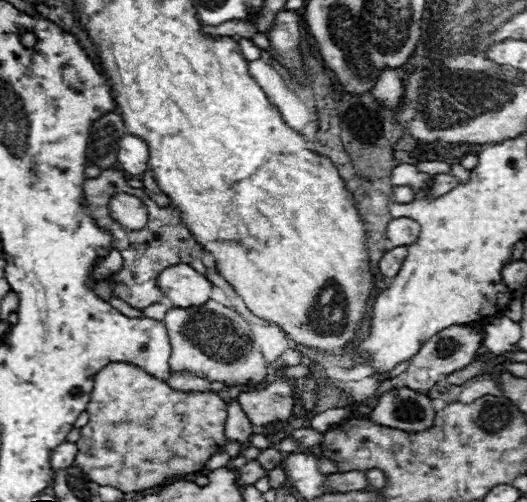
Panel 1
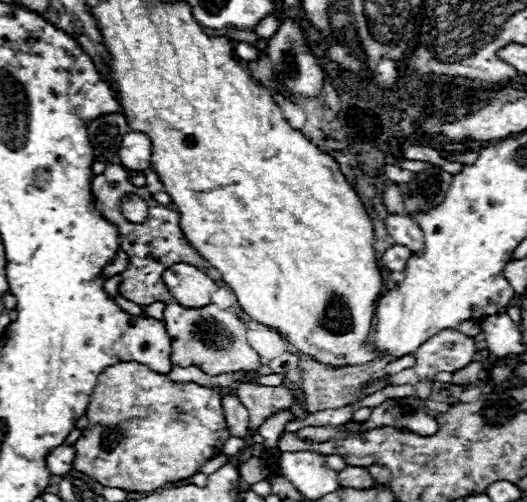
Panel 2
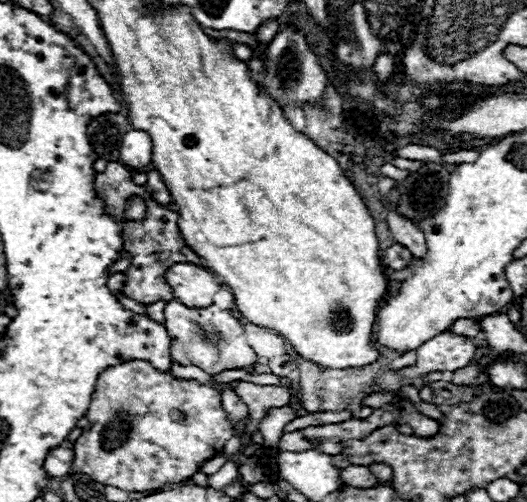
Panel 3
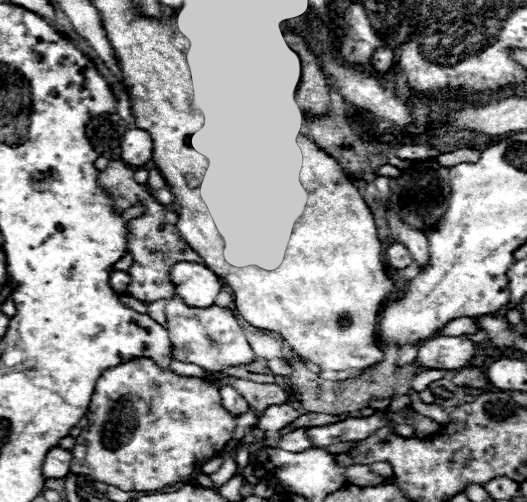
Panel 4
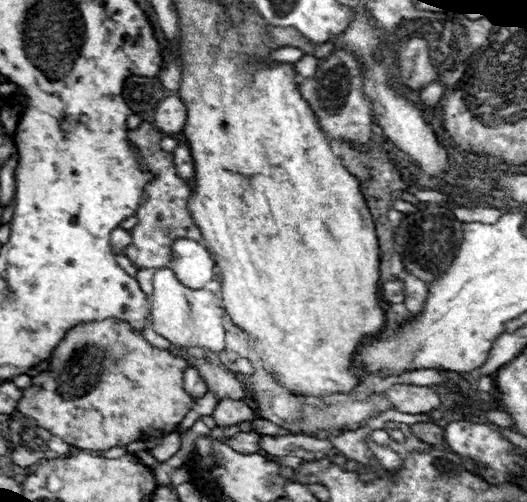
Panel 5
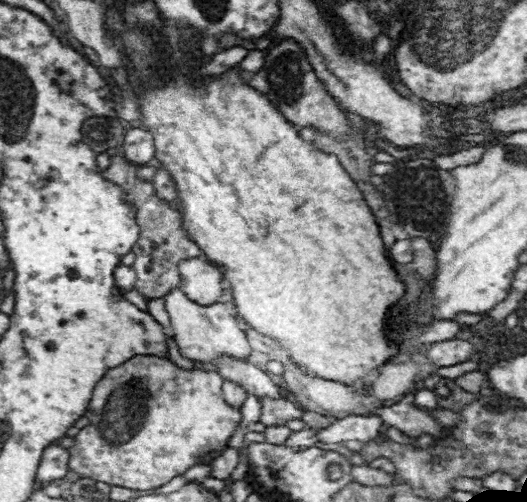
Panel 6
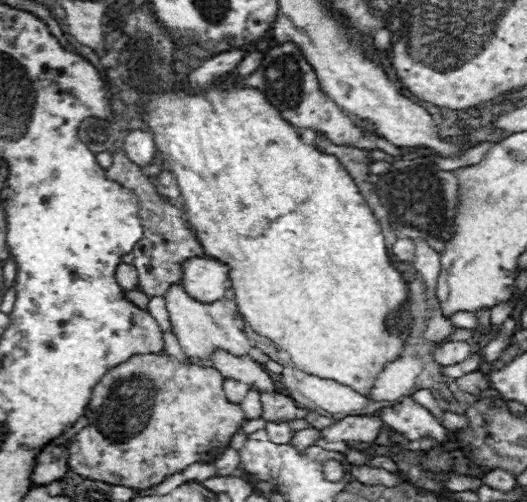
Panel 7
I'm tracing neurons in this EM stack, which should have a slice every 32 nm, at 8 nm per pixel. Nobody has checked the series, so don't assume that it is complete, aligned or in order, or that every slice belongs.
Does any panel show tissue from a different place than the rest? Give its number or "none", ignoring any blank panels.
none

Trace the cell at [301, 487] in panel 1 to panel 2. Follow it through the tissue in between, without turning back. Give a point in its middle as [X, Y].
[307, 471]

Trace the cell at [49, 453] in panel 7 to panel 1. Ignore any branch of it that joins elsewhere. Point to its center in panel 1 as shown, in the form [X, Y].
[62, 458]

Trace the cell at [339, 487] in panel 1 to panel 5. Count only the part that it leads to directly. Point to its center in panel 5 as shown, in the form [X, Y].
[300, 494]

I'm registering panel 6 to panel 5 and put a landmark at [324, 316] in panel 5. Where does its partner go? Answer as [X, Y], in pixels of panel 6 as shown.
[340, 297]

